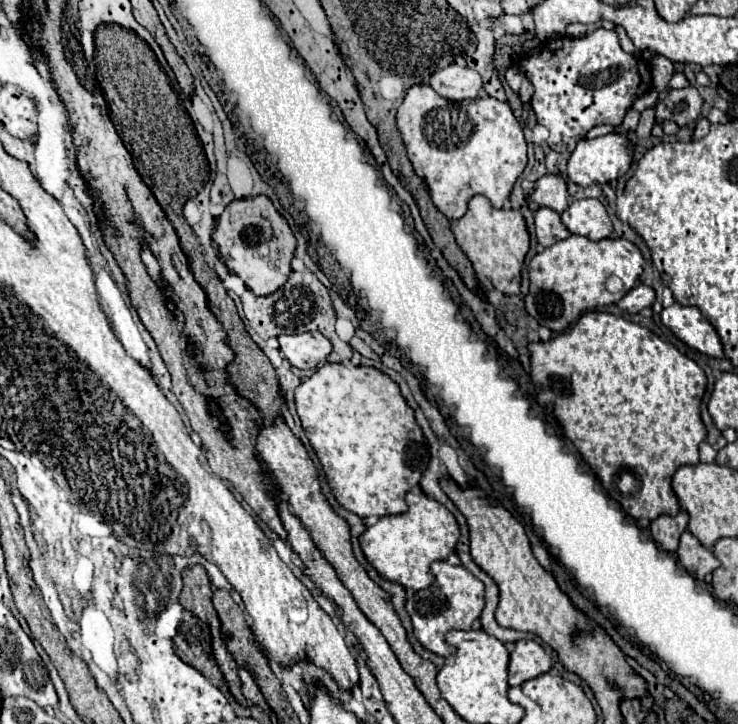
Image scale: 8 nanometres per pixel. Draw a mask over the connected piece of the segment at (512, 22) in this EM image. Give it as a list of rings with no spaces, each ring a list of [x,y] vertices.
[[[502,15],[502,17],[498,17],[498,23],[506,29],[506,33],[516,33],[516,35],[524,33],[524,25],[522,25],[520,17],[516,17],[516,15]]]

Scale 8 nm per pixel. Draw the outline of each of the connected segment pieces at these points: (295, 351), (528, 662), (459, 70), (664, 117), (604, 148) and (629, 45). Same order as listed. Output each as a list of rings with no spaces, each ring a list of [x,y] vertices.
[[[318,331],[283,333],[278,337],[280,351],[298,369],[316,369],[332,353],[332,343]]]
[[[522,639],[514,645],[510,653],[510,667],[508,667],[508,683],[522,685],[542,673],[552,669],[552,657],[534,641]]]
[[[450,65],[446,69],[436,71],[430,77],[430,87],[450,101],[464,101],[464,99],[476,99],[480,91],[484,89],[482,77],[472,71],[470,67]]]
[[[696,87],[672,89],[656,107],[656,121],[676,121],[680,127],[694,123],[702,113],[704,99]]]
[[[610,133],[596,139],[582,139],[570,155],[568,177],[582,187],[596,185],[596,183],[610,183],[628,173],[632,165],[632,157],[634,157],[634,147],[624,133]]]
[[[617,25],[614,30],[616,31],[616,33],[618,35],[622,49],[627,53],[634,55],[635,47],[634,47],[632,41],[630,40],[630,38],[628,37],[624,28],[621,27],[620,25]]]

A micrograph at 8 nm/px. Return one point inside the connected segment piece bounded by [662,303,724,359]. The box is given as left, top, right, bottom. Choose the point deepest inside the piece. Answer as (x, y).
(688, 324)

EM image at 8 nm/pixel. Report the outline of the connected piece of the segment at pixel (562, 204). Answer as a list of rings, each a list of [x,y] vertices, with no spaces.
[[[544,175],[534,183],[534,191],[528,197],[528,207],[532,211],[548,207],[562,213],[568,207],[568,201],[570,195],[566,191],[566,181],[560,175]]]

